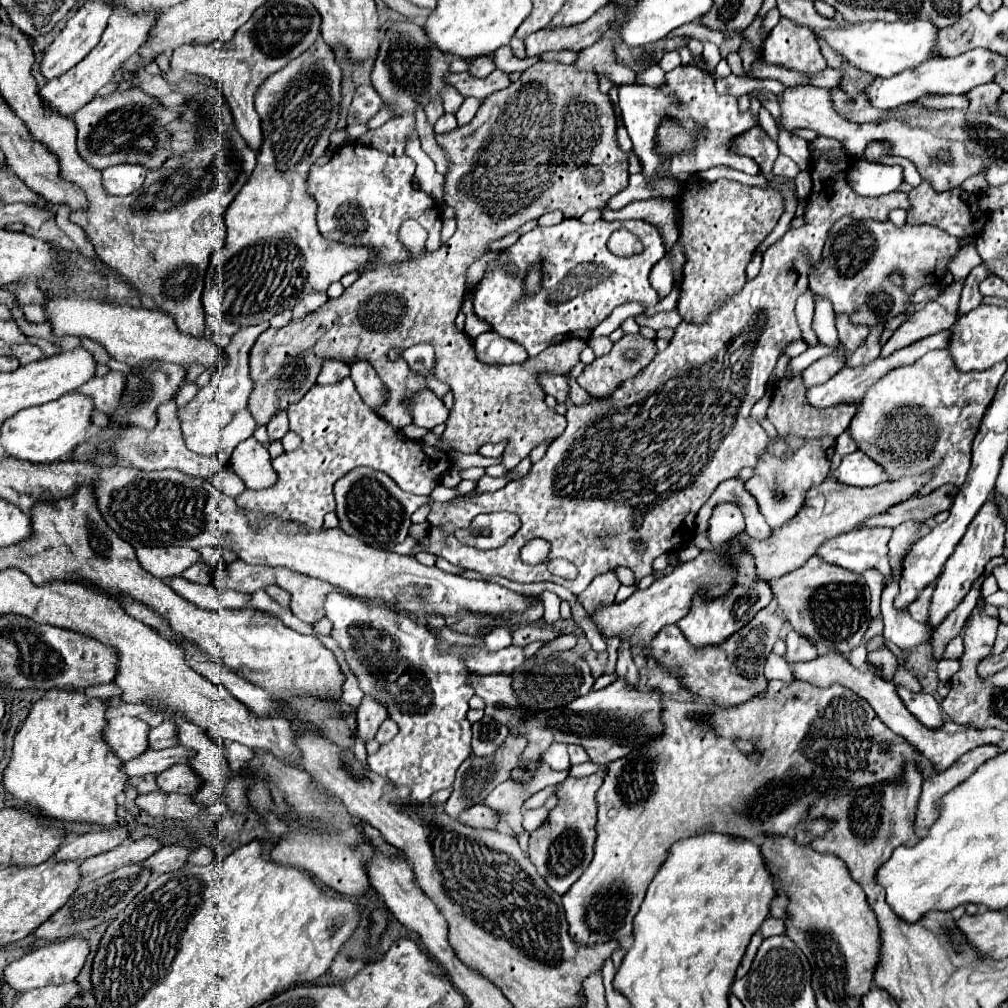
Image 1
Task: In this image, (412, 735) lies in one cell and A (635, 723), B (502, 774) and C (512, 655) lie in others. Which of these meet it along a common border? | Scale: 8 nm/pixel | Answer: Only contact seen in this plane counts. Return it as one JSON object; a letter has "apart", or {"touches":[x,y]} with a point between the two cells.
{"A":{"touches":[470,684]},"B":{"touches":[458,768]},"C":{"touches":[469,660]}}

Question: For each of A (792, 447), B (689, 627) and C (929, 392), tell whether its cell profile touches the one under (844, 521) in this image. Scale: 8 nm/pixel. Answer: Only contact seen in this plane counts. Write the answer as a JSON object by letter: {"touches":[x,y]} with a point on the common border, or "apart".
{"A":{"touches":[804,503]},"B":{"touches":[753,561]},"C":{"touches":[915,474]}}

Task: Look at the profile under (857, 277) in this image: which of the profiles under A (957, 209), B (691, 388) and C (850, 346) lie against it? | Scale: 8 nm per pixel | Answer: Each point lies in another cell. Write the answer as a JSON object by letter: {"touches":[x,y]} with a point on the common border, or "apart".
{"A":{"touches":[937,227]},"B":{"touches":[817,264]},"C":{"touches":[853,322]}}

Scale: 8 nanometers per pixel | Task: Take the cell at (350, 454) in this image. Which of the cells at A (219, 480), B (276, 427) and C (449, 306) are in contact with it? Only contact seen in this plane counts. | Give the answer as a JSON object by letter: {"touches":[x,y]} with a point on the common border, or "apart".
{"A":{"touches":[241,493]},"B":{"touches":[288,419]},"C":{"touches":[386,420]}}

